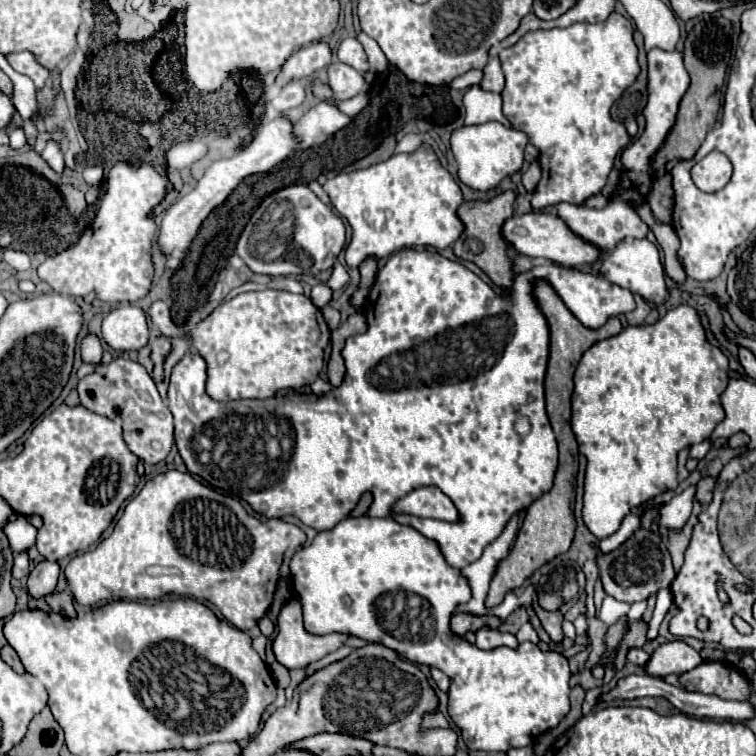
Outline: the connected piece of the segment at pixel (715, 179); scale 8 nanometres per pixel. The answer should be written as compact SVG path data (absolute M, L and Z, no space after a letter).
M713 151L707 157L703 157L699 163L695 163L691 177L701 191L710 193L723 189L729 183L731 173L733 173L733 167L729 159L719 151Z

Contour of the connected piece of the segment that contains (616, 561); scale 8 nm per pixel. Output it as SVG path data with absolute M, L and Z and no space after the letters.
M647 529L635 531L631 539L627 539L617 551L613 551L607 557L597 553L597 563L599 563L599 573L601 573L605 593L625 603L645 601L649 595L657 593L659 589L669 589L675 579L675 571L671 565L671 555L667 551L667 545L663 543L659 535Z

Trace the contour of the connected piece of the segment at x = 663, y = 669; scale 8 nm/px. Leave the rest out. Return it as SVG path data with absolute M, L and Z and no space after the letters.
M673 641L673 643L665 643L665 645L659 645L655 649L655 653L651 655L649 663L647 663L647 671L651 675L681 675L685 671L691 671L693 667L701 665L703 659L701 655L689 647L685 641Z

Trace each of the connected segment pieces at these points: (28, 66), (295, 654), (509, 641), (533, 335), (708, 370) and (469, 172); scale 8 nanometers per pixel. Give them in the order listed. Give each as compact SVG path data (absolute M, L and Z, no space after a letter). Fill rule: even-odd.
M23 51L23 53L9 53L5 55L9 65L21 73L21 75L27 75L33 79L33 83L37 85L37 89L43 89L45 81L51 77L51 69L47 67L41 67L41 63L37 63L37 59L33 59L33 55L29 55L29 51Z
M297 599L289 601L277 619L277 627L281 623L281 629L277 631L277 637L273 639L273 653L275 659L285 669L305 669L307 665L319 661L331 651L337 651L347 635L309 635L303 629L303 615L301 605Z
M481 629L477 631L477 643L479 649L493 649L493 647L517 647L517 637L511 633L501 633L501 631L491 631L491 629Z
M401 249L377 271L363 305L367 331L345 341L341 351L347 367L345 379L329 393L287 393L285 397L221 403L205 391L205 359L195 351L187 353L173 369L167 391L175 419L175 443L187 471L199 475L211 487L239 495L267 519L293 515L317 531L333 529L349 517L365 491L375 495L373 509L379 507L379 517L387 517L397 499L413 489L433 485L453 501L461 521L447 523L399 515L399 523L435 539L451 567L463 569L471 565L501 535L517 511L527 509L551 489L558 467L558 446L545 413L543 389L549 328L533 297L533 283L539 279L545 279L567 309L589 329L597 329L609 317L635 309L633 295L627 289L601 275L571 271L555 263L517 275L511 291L499 295L457 261L431 251ZM519 415L531 421L531 433L525 437L519 437L513 429L513 421Z
M679 305L675 309L671 309L663 319L659 319L655 325L643 325L643 327L627 327L623 329L619 335L615 337L609 337L605 341L599 341L595 343L591 349L587 349L577 365L577 371L575 371L575 391L573 391L573 415L571 415L571 427L573 427L573 433L575 433L575 439L579 443L579 451L587 457L587 471L585 471L585 495L583 495L583 521L587 525L587 529L597 537L597 539L603 539L603 537L609 537L613 535L623 517L635 509L635 507L641 507L645 505L647 501L655 499L659 493L663 491L673 491L677 489L677 453L685 447L691 447L695 443L701 443L705 441L715 425L725 417L723 413L723 407L721 407L721 393L725 391L727 387L727 357L713 345L709 345L709 341L705 339L705 333L703 333L703 327L699 323L699 315L693 307L689 305Z
M497 121L483 125L469 125L453 131L451 149L459 165L459 179L477 191L489 191L501 183L501 179L517 173L523 165L523 151L527 145L527 135L523 131L503 127Z

